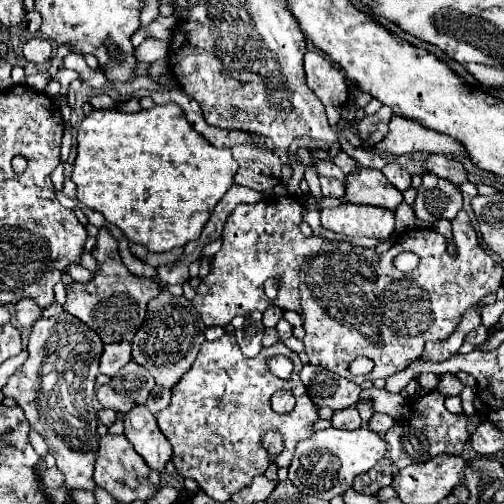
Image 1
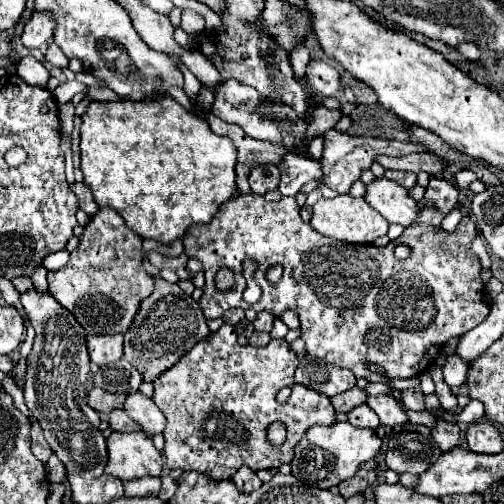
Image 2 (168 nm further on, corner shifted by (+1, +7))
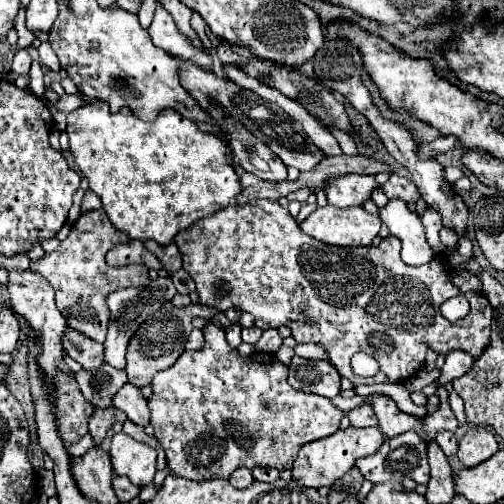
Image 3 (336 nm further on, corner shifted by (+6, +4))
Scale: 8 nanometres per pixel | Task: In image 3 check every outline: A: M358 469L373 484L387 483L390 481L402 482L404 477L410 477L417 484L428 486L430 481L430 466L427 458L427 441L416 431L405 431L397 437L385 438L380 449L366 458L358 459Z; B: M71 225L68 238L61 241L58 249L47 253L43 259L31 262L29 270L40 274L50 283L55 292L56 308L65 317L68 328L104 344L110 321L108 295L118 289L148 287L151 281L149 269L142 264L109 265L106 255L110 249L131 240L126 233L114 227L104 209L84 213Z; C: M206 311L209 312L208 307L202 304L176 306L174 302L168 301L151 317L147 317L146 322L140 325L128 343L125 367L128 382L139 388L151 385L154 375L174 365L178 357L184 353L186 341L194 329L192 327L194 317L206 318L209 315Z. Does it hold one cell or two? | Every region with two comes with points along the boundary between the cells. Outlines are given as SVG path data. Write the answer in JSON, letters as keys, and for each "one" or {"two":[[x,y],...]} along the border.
{"A":"one","B":"one","C":"one"}

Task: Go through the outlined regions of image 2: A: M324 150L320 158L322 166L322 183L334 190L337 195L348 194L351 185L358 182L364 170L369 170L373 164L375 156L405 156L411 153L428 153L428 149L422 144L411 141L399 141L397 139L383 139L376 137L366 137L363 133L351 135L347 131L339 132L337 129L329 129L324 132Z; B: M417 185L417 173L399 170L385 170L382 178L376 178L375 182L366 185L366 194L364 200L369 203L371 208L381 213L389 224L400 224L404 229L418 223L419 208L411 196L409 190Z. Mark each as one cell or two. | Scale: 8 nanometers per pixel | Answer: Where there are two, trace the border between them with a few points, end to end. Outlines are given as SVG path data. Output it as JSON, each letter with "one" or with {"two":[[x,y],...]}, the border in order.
{"A":"one","B":{"two":[[384,177],[392,179],[407,191]]}}

